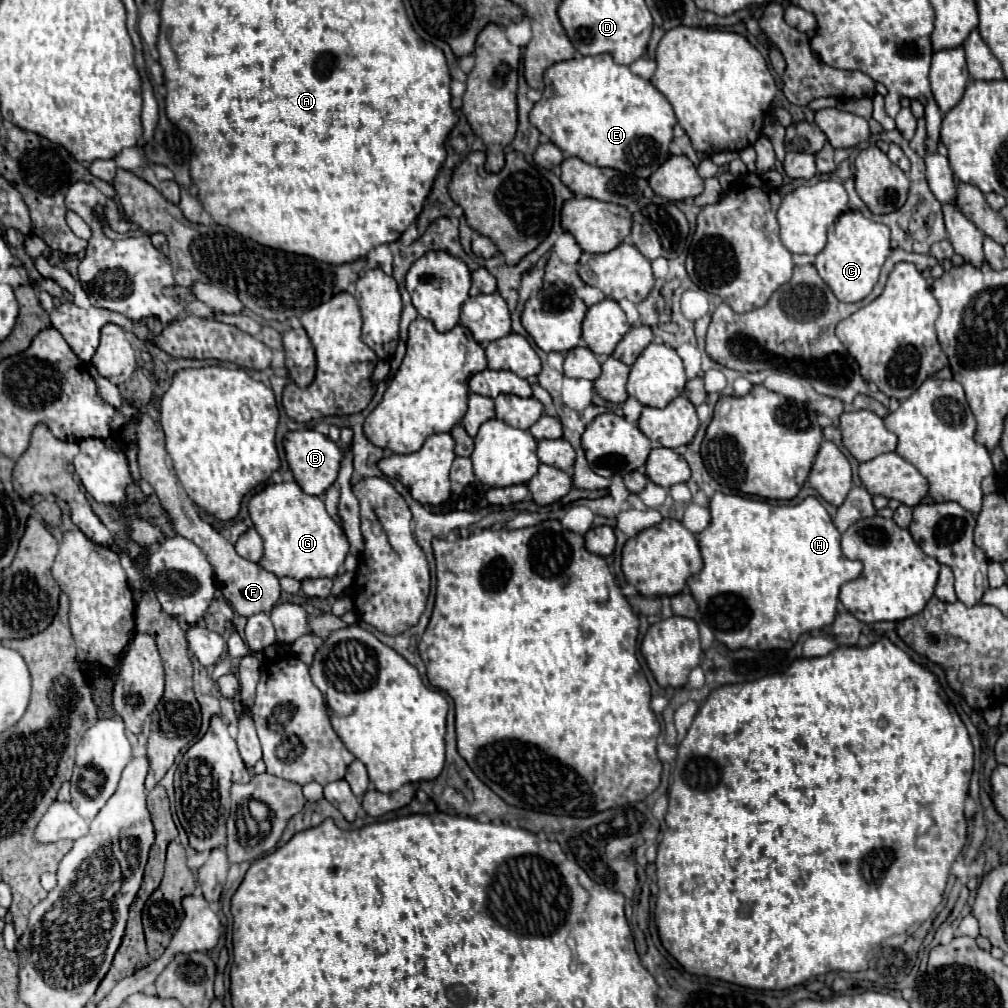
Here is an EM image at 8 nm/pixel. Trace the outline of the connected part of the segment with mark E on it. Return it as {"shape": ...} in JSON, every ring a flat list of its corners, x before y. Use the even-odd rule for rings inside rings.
{"shape":[[608,53,554,63,544,71,544,85,542,99,534,103,530,111,530,123,554,145,558,145,566,157,578,157,590,165,612,167,644,179,648,179,650,173,654,173,654,169,670,157,668,145,676,125,672,105,650,81,638,77,626,65,614,63]]}

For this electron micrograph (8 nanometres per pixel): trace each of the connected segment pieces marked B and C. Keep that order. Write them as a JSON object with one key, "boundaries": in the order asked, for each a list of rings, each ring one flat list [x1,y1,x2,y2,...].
{"boundaries":[[[304,429,304,431,288,431,284,435,284,451,286,461,290,465,290,471,300,485,300,489,308,495,324,495,324,491,336,481,342,461,342,451,334,441,324,437,322,433]],[[846,211,830,227,828,243,816,255,814,267,840,301,856,303,870,295,888,255,890,255,890,229,882,223,874,223,860,211]]]}

